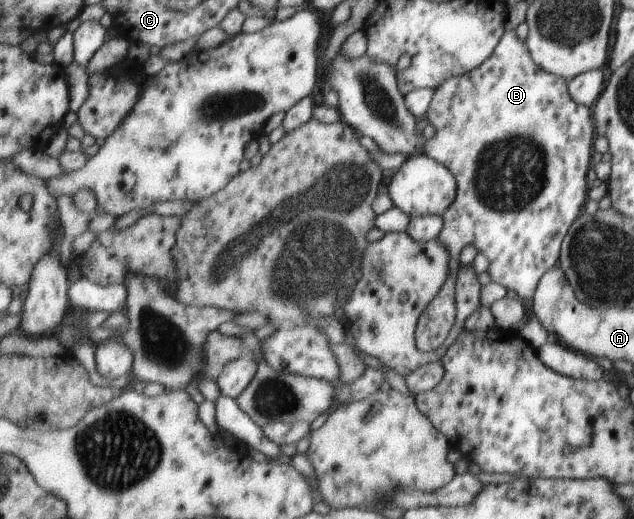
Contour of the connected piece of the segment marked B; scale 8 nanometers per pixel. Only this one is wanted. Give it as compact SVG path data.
M512 29L503 36L503 40L500 41L499 48L496 49L492 58L489 58L482 66L468 74L448 79L435 90L436 94L431 104L429 118L437 131L435 132L435 137L427 142L425 152L429 157L444 163L447 167L451 167L459 182L459 197L443 216L445 218L445 227L439 238L447 246L447 249L451 251L451 277L448 277L442 292L428 307L427 312L423 314L422 320L419 322L417 342L421 351L431 353L440 350L455 327L457 321L457 306L455 305L457 302L457 282L461 271L460 258L462 258L462 252L468 246L475 246L478 253L481 252L489 259L491 265L488 272L494 282L503 285L508 290L514 290L522 299L535 298L541 281L556 266L558 256L562 256L564 234L568 232L572 222L575 222L578 216L581 215L580 210L582 210L584 200L586 200L586 172L590 168L592 134L594 134L595 127L592 126L592 114L590 114L588 107L577 103L571 97L571 94L568 94L568 89L564 78L553 75L536 62L527 41L522 40L518 36L518 32Z

